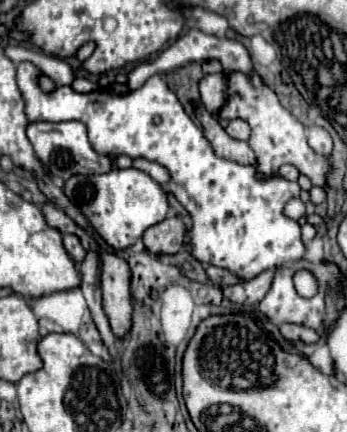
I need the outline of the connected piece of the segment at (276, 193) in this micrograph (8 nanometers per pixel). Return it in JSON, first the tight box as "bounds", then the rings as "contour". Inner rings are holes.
{"bounds":[18,63,304,279],"contour":[[[32,63],[18,65],[18,89],[26,105],[28,121],[82,121],[88,127],[90,143],[96,151],[108,155],[128,155],[132,159],[144,157],[164,165],[170,175],[170,193],[182,203],[182,207],[192,215],[194,227],[190,231],[190,241],[194,245],[194,257],[202,263],[212,263],[224,267],[242,279],[252,279],[264,269],[276,269],[288,261],[298,261],[304,255],[304,243],[300,239],[300,225],[284,215],[284,207],[290,199],[300,195],[296,181],[288,181],[276,173],[268,179],[258,179],[258,171],[252,165],[240,165],[228,159],[222,159],[214,153],[210,141],[204,135],[204,129],[184,111],[176,95],[166,87],[160,75],[152,75],[140,89],[128,91],[126,95],[110,95],[106,89],[92,93],[74,93],[70,87],[58,87],[54,93],[42,93],[36,85],[40,69]],[[154,115],[162,117],[162,125],[156,125]]]}

